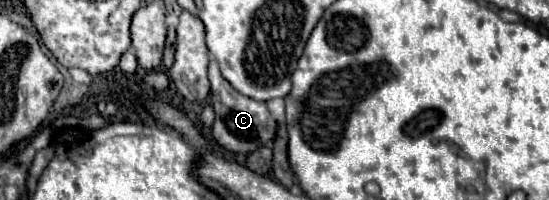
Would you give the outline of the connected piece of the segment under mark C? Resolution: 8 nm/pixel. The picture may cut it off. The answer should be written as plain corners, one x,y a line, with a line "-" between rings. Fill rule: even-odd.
210,59
208,65
208,79
210,79
210,103
216,111
216,121
212,125
212,137
216,139
218,145
222,145
224,149
232,151
232,153
252,153
254,149
258,149
260,145
266,145
274,139
276,133
276,121
270,117
270,111
266,109
266,105
262,101
244,97
242,93
238,93
220,73
218,69
218,61

